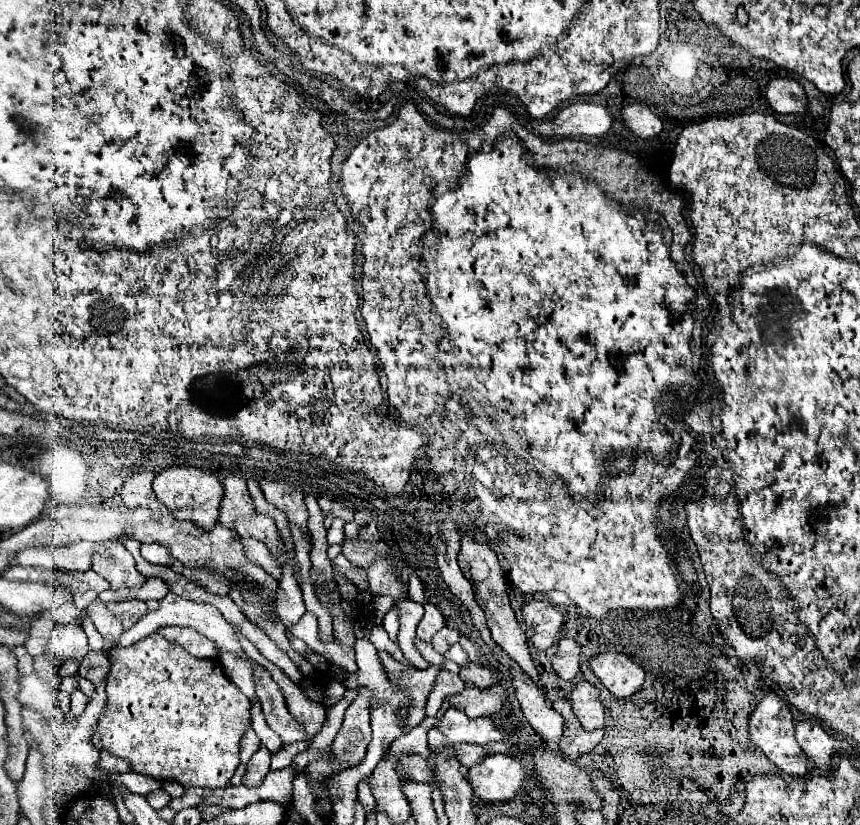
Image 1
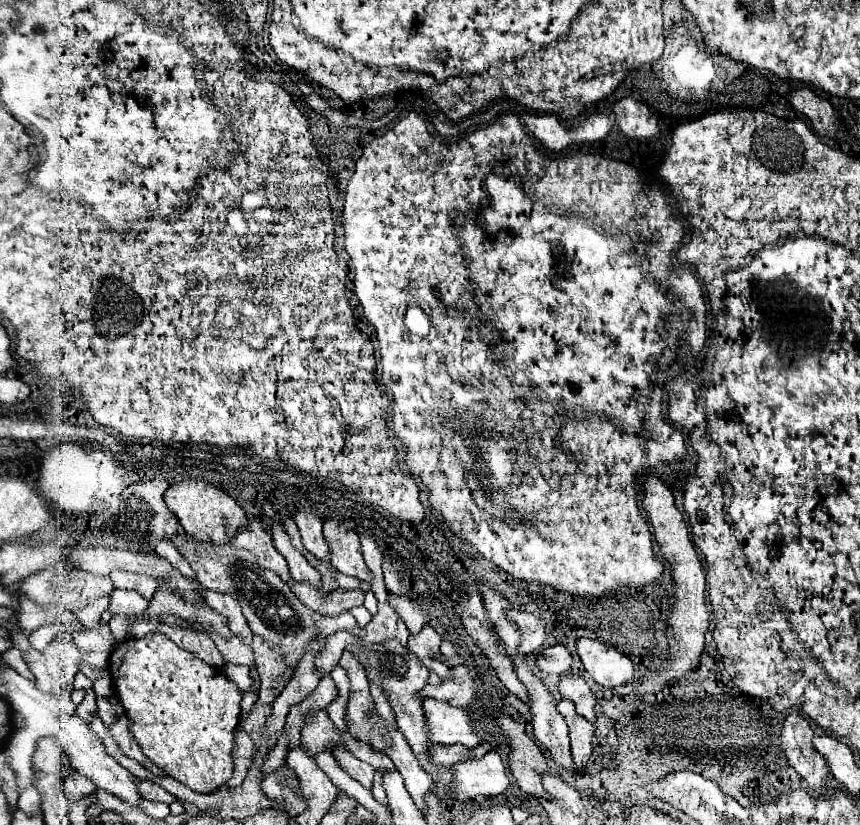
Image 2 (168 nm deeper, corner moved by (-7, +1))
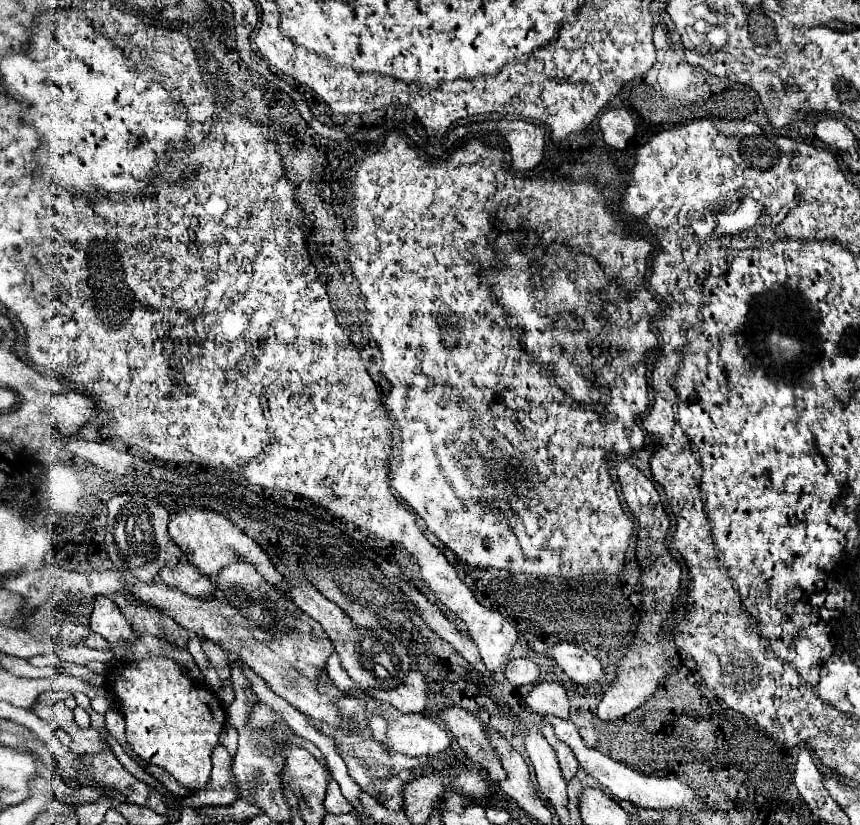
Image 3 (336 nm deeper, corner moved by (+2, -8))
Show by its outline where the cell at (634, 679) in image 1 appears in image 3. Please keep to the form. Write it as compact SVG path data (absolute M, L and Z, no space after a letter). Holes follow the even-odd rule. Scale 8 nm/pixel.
M558 643L552 649L556 663L564 669L564 673L576 683L590 687L598 685L604 679L604 667L598 657L586 653L582 647L574 643Z

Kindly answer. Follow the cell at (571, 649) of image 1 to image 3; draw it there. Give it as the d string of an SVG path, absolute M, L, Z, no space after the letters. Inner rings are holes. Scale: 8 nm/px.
M512 659L506 665L506 679L514 687L538 683L540 675L542 675L542 667L534 659Z

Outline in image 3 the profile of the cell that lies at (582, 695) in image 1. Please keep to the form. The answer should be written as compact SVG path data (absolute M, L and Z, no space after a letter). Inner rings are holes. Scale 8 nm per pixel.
M556 683L536 685L526 695L526 703L538 715L556 715L560 719L570 719L570 701L562 685Z

